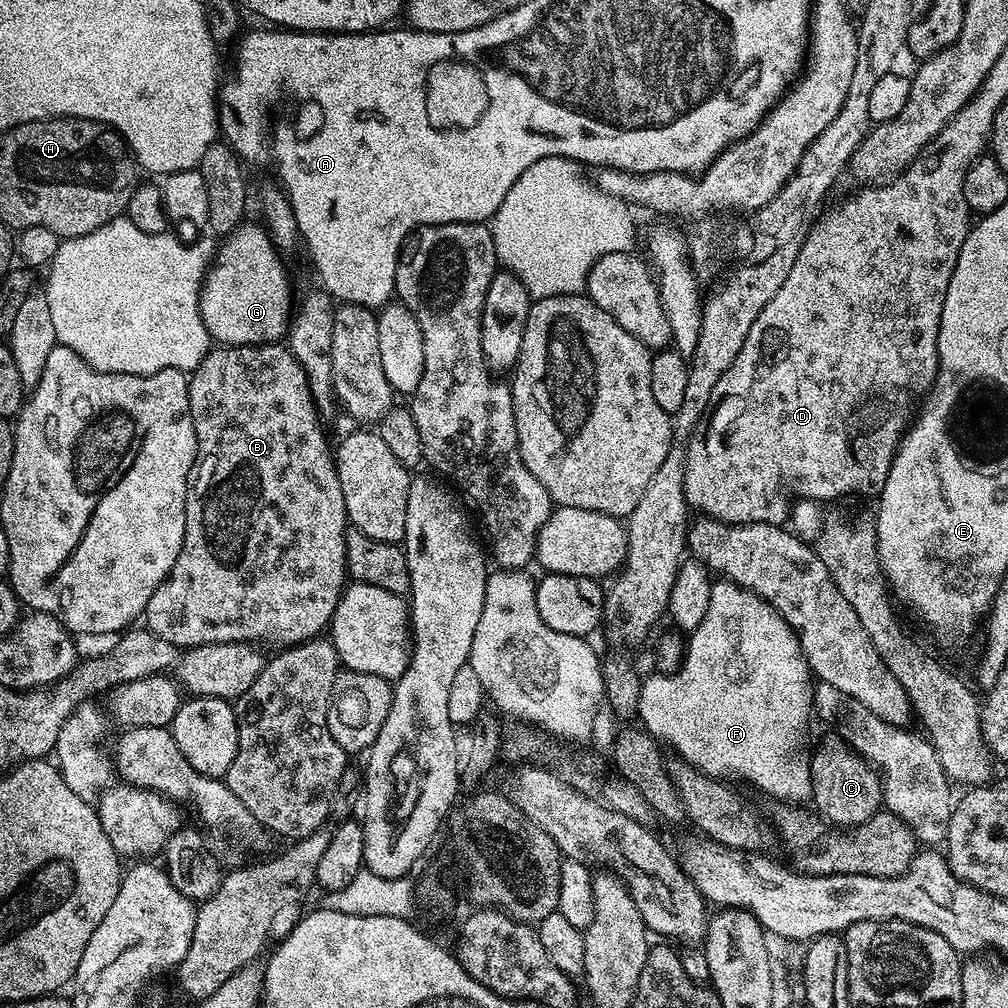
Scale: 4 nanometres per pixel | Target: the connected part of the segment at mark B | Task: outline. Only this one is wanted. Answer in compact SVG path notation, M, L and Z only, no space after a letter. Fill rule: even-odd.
M265 342L251 346L216 346L209 351L205 360L193 368L188 381L190 394L190 418L194 422L196 435L196 461L192 464L192 473L188 476L186 494L186 534L178 562L170 574L154 590L154 598L146 606L143 623L158 638L166 638L177 650L197 648L203 644L229 644L230 642L261 642L273 636L276 640L285 640L285 645L302 644L306 640L317 639L320 632L332 623L332 615L344 593L349 579L346 562L346 534L349 530L348 511L342 498L342 482L336 473L334 452L328 449L328 440L324 437L322 417L316 410L316 403L310 394L310 386L302 366L294 354L283 343Z

